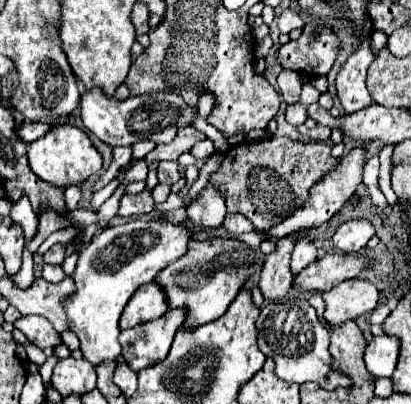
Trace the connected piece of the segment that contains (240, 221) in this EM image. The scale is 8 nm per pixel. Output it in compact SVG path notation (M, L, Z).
M227 215L225 217L225 223L223 223L223 227L229 231L229 233L235 233L235 235L241 235L241 233L249 233L249 231L253 231L255 227L251 225L251 221L247 221L247 217L241 217L241 215Z

